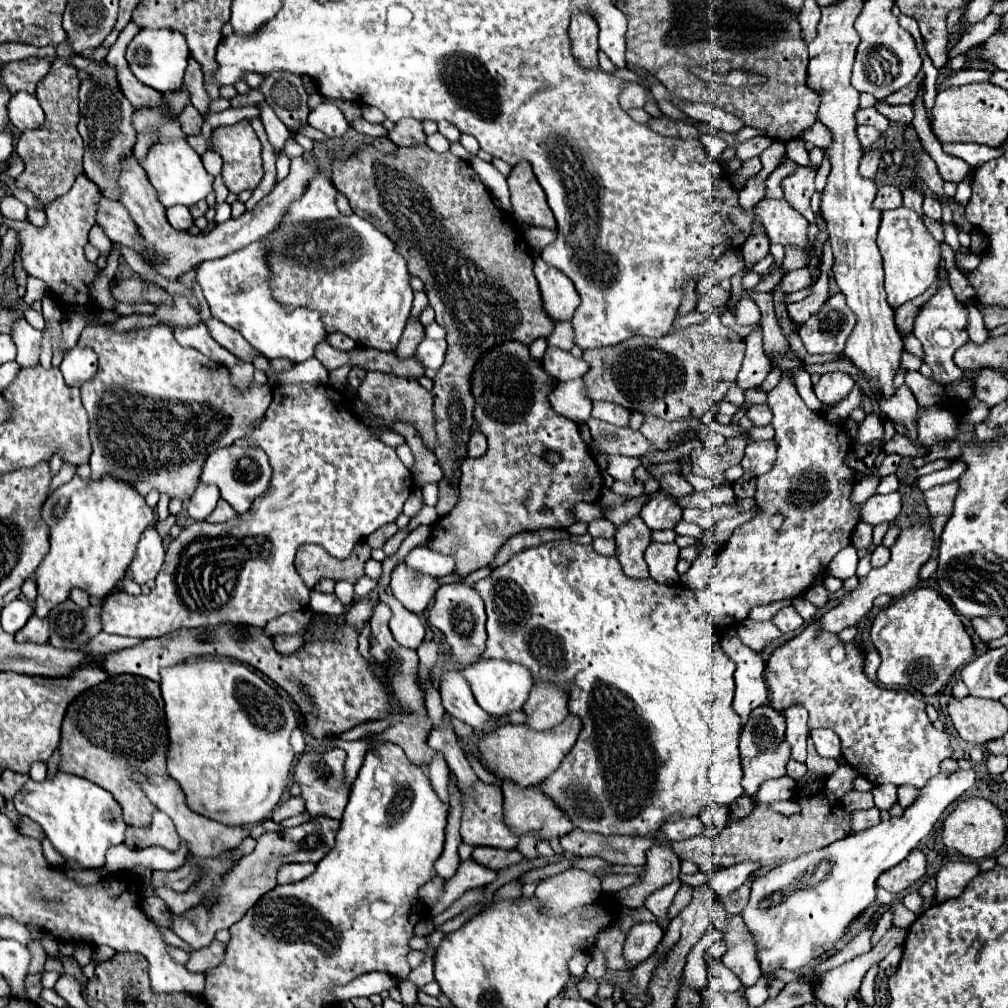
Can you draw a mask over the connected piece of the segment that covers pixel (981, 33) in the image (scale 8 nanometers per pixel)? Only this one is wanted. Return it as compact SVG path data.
M989 14L983 21L970 28L961 39L948 51L949 59L967 52L974 46L984 42L998 29L1002 16Z

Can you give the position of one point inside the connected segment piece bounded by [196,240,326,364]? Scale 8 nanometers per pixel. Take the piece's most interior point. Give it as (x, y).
(236, 288)

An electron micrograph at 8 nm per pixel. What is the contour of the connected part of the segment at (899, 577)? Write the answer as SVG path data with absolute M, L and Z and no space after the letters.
M926 520L924 524L920 526L914 526L914 528L908 528L908 530L902 530L896 538L896 542L890 546L890 560L888 564L880 566L880 568L872 568L866 576L860 578L860 584L850 592L846 594L838 604L836 608L828 610L822 618L820 618L820 624L824 630L832 632L832 634L838 634L840 630L844 630L846 626L858 626L860 618L872 608L872 600L880 594L888 594L892 598L900 598L902 594L906 594L908 590L916 588L918 584L918 570L920 566L930 558L932 554L932 546L934 546L934 540L932 540L932 528L930 528L930 520Z

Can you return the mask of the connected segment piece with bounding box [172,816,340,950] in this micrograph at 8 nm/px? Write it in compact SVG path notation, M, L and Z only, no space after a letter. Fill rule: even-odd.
M324 816L312 818L310 822L304 822L294 828L286 828L284 832L266 832L264 836L260 836L254 852L244 856L236 864L236 868L226 876L224 884L220 888L216 888L212 900L194 906L184 916L172 916L174 934L178 934L192 950L200 950L214 940L214 934L218 930L230 928L236 920L240 920L244 916L244 912L248 912L248 908L252 908L256 904L256 900L260 896L264 896L268 890L272 890L276 886L276 872L278 872L280 864L284 864L284 862L314 862L316 864L316 862L320 862L334 846L334 838L340 828L340 822L332 820L332 818L324 818Z

